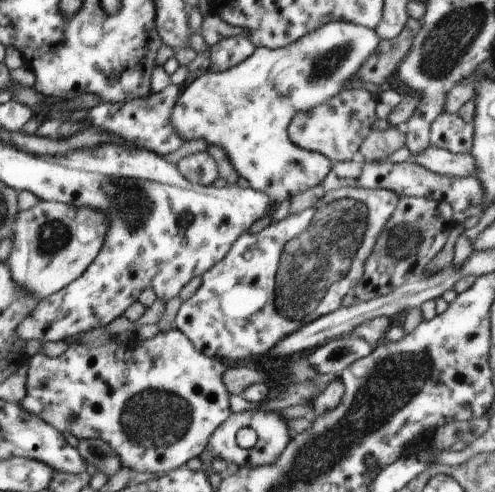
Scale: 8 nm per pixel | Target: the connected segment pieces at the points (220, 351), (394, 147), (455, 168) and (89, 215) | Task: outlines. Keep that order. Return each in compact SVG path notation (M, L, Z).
M338 187L326 191L322 199L300 214L271 223L258 234L243 233L222 261L202 276L202 286L196 294L182 303L176 316L177 330L209 358L247 362L249 358L264 356L302 326L341 308L344 296L362 279L367 259L399 198L389 189Z
M390 126L387 130L372 130L359 149L359 156L365 161L383 161L390 154L405 146L403 128Z
M428 146L420 153L410 156L409 160L440 175L454 177L475 176L475 161L471 152L453 154L445 149Z
M39 200L33 208L18 212L11 240L11 252L6 264L12 281L20 288L20 296L25 301L29 301L30 297L46 299L82 277L82 274L100 253L106 230L107 219L101 211L90 209L89 206L84 209L76 209L74 206L57 201Z

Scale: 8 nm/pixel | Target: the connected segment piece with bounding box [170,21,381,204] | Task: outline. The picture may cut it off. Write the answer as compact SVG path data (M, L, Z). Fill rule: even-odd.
M334 21L322 25L320 28L304 35L302 38L299 38L296 42L293 42L288 46L275 48L274 50L266 47L256 48L252 53L252 56L249 56L246 60L243 60L240 64L233 66L229 70L221 72L204 70L202 75L198 76L198 79L194 80L192 84L188 84L188 86L182 88L181 99L176 102L176 107L173 109L170 121L172 122L175 132L185 141L203 138L208 145L214 144L224 148L226 154L228 154L230 158L232 166L238 172L238 175L248 180L250 187L253 190L266 194L278 204L283 203L309 188L320 185L324 181L324 178L328 176L332 168L332 163L326 158L326 156L323 156L318 152L300 149L289 140L287 127L289 126L291 119L298 112L309 110L317 105L322 105L324 102L330 100L330 98L333 98L336 94L339 94L345 88L343 84L348 78L358 79L359 69L362 68L362 64L364 64L364 62L376 52L376 48L378 48L380 41L381 40L378 34L376 34L375 29L360 24L354 24L354 22Z

